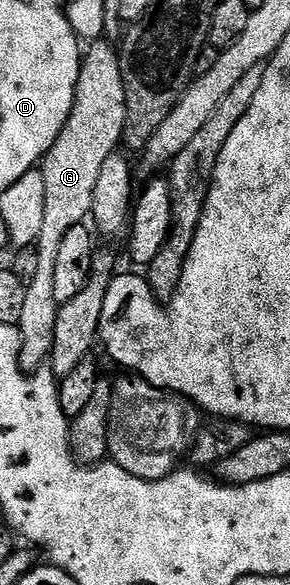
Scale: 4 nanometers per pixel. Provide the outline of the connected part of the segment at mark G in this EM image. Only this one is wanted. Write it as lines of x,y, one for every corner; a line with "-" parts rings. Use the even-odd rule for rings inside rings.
105,39
93,41
85,49
82,57
82,69
78,85
74,91
74,105
70,111
70,117
66,120
66,125
62,128
62,133
56,138
56,142
50,147
49,152
45,153
44,159
40,164
40,171
44,180
44,226
40,230
36,241
37,260
34,268
34,277
29,277
26,293
24,294
24,311
20,313
20,318
16,325
22,345
20,346
20,358
22,371
30,374
43,367
44,362
49,361
50,351
54,345
54,331
56,330
56,318
58,317
59,302
54,297
54,270
56,268
56,250
64,242
66,232
74,227
81,225
82,220
91,215
90,207
94,197
94,187
100,166
110,156
115,155
114,148
124,140
126,130
126,91
122,81
122,67
118,61
119,53

